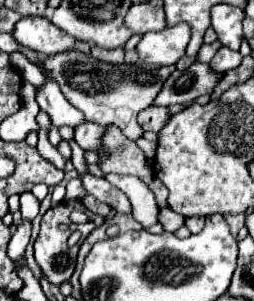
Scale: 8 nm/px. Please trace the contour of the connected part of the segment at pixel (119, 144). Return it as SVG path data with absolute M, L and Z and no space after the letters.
M107 127L107 133L103 137L103 145L109 151L101 159L101 169L105 173L119 173L119 175L135 175L139 177L157 197L157 205L163 209L167 207L167 189L165 185L155 177L155 173L149 169L149 163L141 149L133 141L127 141L125 135L115 127Z

